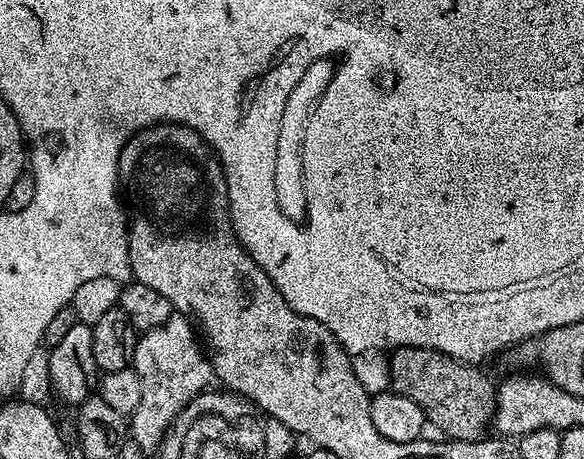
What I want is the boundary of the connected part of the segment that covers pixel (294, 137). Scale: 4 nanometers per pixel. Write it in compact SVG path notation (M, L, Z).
M331 59L315 60L306 66L306 74L298 78L298 86L290 90L290 98L286 98L286 107L282 109L282 122L278 122L278 150L274 157L274 198L278 198L278 210L286 214L286 218L297 222L303 221L308 214L306 206L306 186L302 174L302 146L306 125L318 106L322 94L326 94L326 86L336 73L336 64Z

